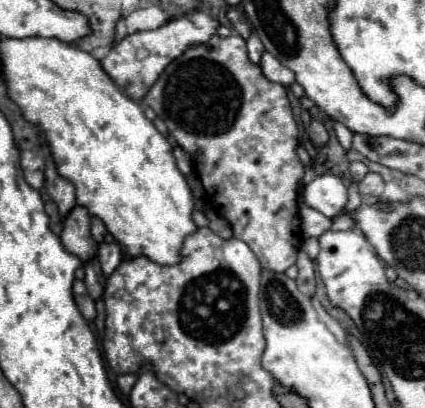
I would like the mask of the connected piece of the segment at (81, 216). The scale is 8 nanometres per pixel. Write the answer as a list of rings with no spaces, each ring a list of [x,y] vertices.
[[[76,205],[70,215],[64,219],[64,231],[60,235],[64,247],[74,253],[76,257],[80,257],[82,263],[90,261],[96,251],[98,251],[98,243],[92,239],[90,233],[90,213]]]

